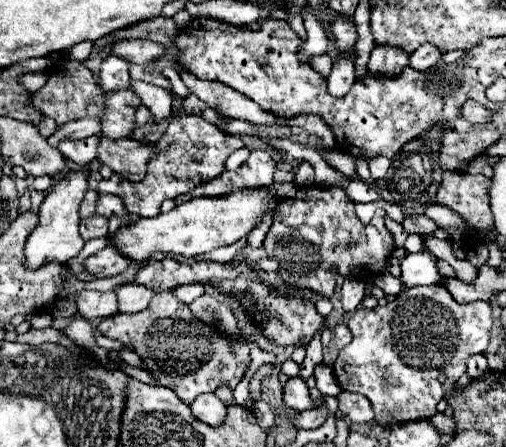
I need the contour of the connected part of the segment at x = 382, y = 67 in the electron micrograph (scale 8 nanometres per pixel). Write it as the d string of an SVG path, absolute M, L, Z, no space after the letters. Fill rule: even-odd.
M379 44L371 52L371 60L369 60L367 70L371 74L393 76L393 74L399 74L407 66L409 66L409 54L407 52L403 52L401 48L391 48L391 46Z

